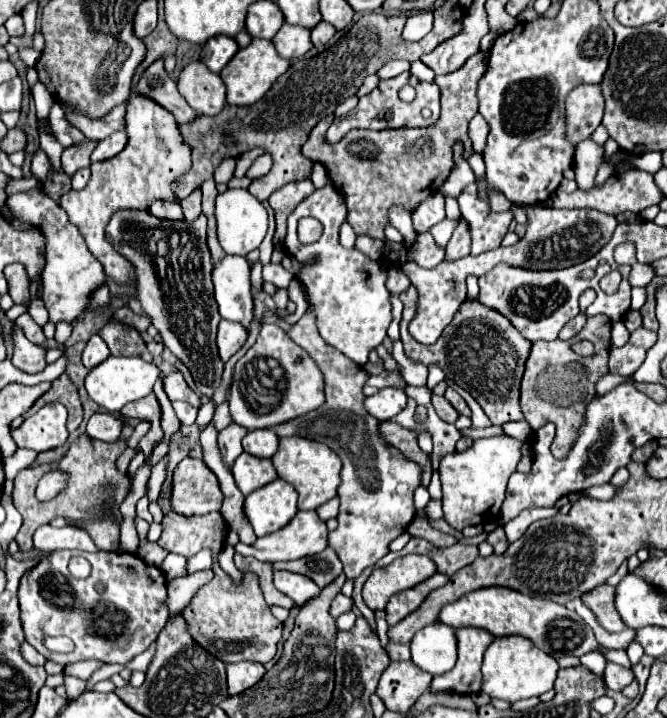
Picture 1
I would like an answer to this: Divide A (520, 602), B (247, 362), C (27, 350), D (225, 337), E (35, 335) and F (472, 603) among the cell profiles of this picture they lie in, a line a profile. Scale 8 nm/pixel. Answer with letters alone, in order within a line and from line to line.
A F
B
C
D
E

